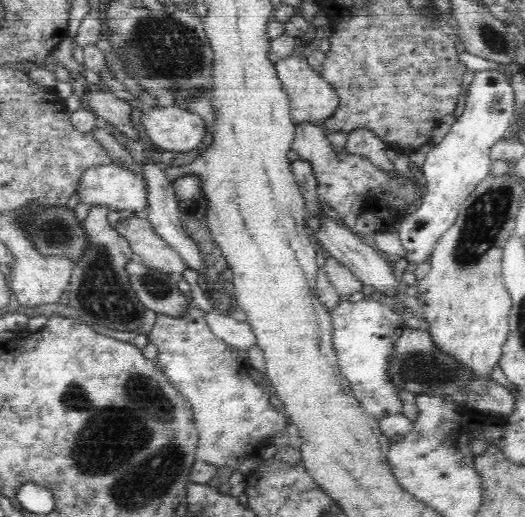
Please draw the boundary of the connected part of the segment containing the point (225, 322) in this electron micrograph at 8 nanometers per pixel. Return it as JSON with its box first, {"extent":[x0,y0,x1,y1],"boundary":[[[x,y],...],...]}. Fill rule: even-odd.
{"extent":[206,309,257,351],"boundary":[[[216,309],[206,314],[206,320],[207,325],[211,328],[211,333],[236,350],[246,351],[257,345],[257,338],[246,322],[237,322]]]}

